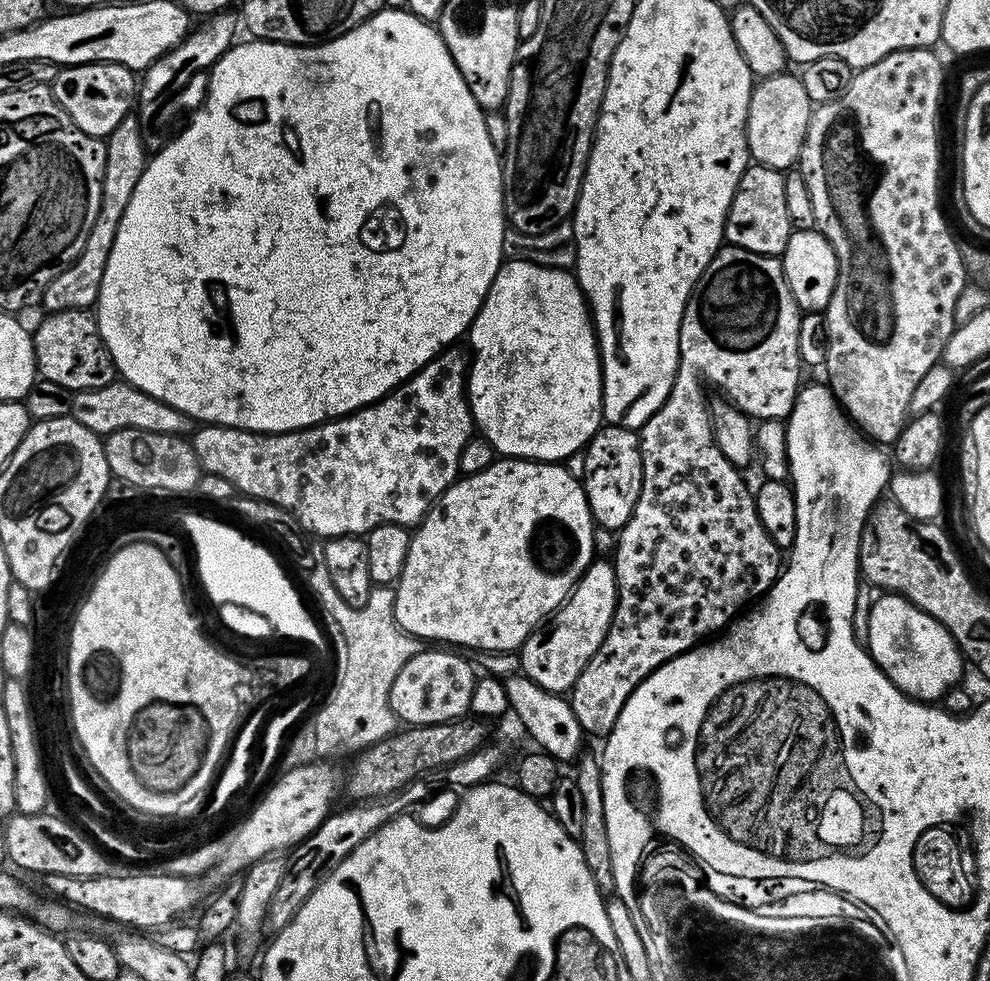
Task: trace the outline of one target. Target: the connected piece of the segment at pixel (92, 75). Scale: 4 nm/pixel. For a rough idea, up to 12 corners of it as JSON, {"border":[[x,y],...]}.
{"border":[[69,64],[50,85],[78,130],[106,138],[133,111],[121,64]]}

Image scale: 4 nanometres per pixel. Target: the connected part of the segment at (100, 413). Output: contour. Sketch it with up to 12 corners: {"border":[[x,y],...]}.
{"border":[[121,380],[73,395],[72,419],[186,436],[192,416]]}

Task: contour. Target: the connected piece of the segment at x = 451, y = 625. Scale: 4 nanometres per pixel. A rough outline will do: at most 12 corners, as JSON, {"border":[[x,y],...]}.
{"border":[[500,458],[411,533],[396,620],[512,652],[594,559],[583,483]]}

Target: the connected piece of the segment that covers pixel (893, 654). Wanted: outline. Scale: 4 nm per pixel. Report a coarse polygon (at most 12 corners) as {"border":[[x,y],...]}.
{"border":[[899,594],[868,612],[873,662],[913,700],[957,687],[966,657]]}

